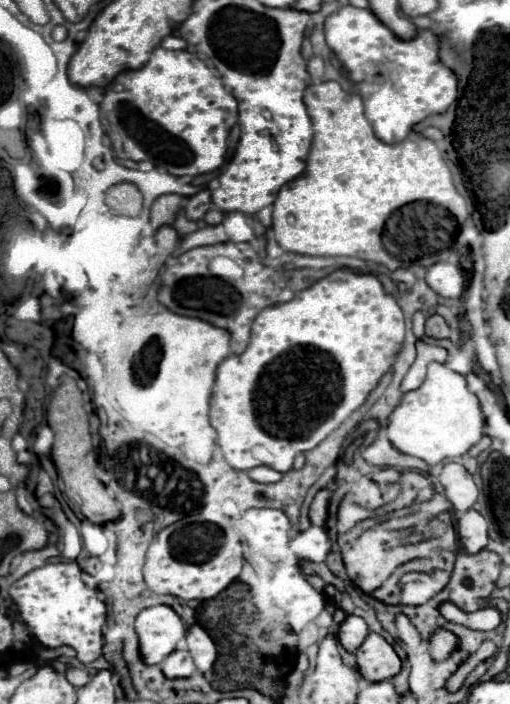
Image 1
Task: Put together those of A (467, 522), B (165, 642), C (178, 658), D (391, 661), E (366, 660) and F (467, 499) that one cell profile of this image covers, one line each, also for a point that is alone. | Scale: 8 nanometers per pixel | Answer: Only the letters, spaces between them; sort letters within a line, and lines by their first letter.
A
B
C
D E
F

